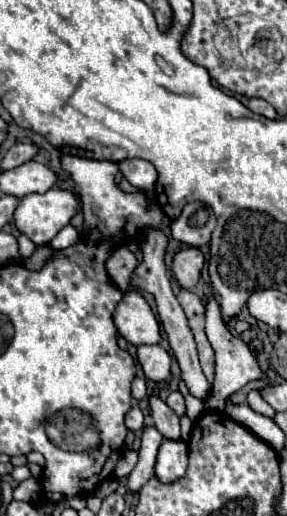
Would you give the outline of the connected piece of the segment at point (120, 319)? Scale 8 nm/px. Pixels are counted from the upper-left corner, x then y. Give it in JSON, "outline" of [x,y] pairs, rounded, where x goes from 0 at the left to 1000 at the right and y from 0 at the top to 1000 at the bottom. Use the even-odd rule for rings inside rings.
{"outline":[[[470,562],[429,570],[394,605],[394,628],[408,643],[463,671],[547,667],[561,659],[547,616],[533,612],[505,578]]]}

